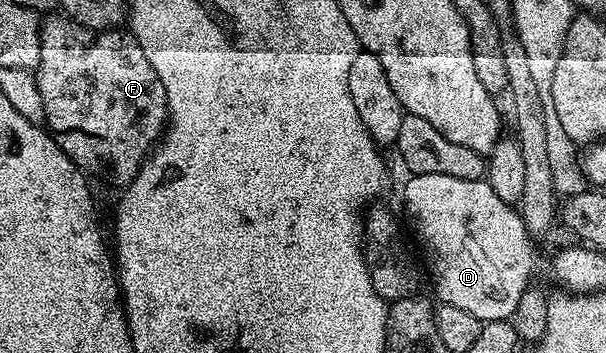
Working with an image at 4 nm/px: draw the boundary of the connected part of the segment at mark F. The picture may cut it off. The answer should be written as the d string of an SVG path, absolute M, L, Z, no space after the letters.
M55 17L44 18L39 28L41 57L39 58L38 65L33 69L35 80L37 81L37 89L41 91L41 105L45 105L45 113L47 114L45 120L46 130L53 136L56 145L84 172L103 171L108 167L111 170L113 182L120 183L120 185L129 184L139 175L139 170L143 168L143 160L151 154L167 126L167 94L165 93L165 85L161 81L161 77L157 77L153 65L149 65L149 57L145 57L141 45L135 40L130 30L112 29L94 32L88 29L88 27L77 25L66 17L58 17L59 19L51 18Z

